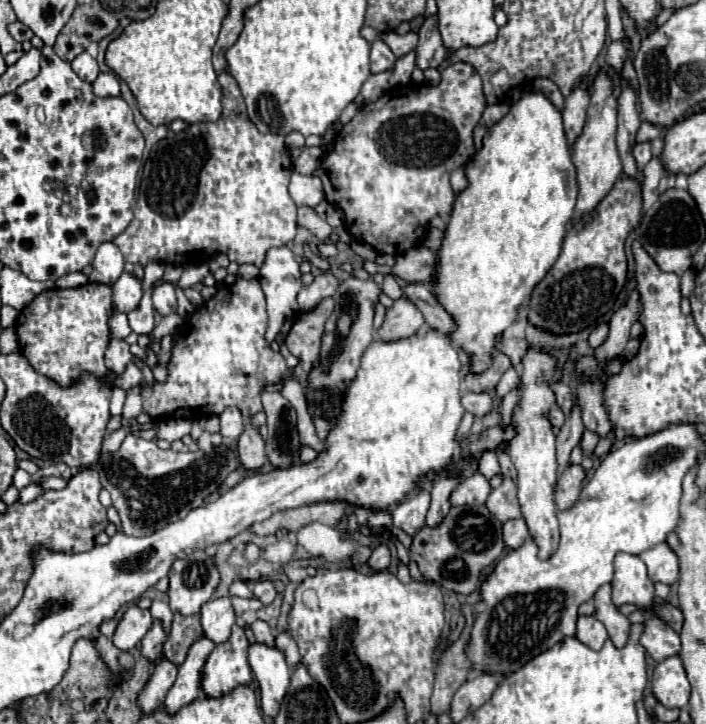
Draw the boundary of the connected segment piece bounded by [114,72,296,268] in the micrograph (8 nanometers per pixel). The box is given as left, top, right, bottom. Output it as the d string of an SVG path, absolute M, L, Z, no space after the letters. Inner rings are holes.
M222 72L218 76L222 88L222 116L218 122L190 124L180 134L160 140L144 166L138 200L134 204L134 220L114 240L122 256L130 264L166 262L166 264L202 264L212 254L222 252L230 262L264 264L266 250L286 246L296 236L296 204L288 194L292 160L288 156L284 136L270 132L260 134L246 114L246 104L236 80Z

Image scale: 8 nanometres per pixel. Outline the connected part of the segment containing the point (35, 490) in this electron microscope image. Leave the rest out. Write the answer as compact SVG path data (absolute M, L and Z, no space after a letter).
M32 482L30 486L26 486L24 490L20 490L20 502L32 502L34 498L38 498L42 492L46 492L38 482Z

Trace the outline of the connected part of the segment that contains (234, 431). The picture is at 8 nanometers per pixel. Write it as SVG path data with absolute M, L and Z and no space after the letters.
M226 408L220 414L220 434L224 438L236 440L242 434L242 430L244 430L244 418L238 412L238 408Z

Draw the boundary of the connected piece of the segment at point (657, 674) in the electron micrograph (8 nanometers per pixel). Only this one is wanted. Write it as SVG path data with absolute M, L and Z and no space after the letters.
M678 656L666 658L654 668L652 692L666 708L686 708L690 698L690 682Z

